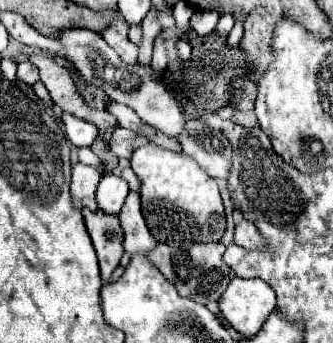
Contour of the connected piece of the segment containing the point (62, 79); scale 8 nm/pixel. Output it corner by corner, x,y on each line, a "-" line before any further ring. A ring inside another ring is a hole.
36,53
30,57
30,61
38,67
40,71
40,81
46,85
46,89
50,91
52,101
62,107
66,113
72,113
84,121
90,121
94,125
98,125
102,131
106,131
108,127
116,127
116,119
104,111
104,109
96,109
90,107
82,95
76,91
76,85
70,77
70,71
64,65
58,65
52,57
44,55
44,53

